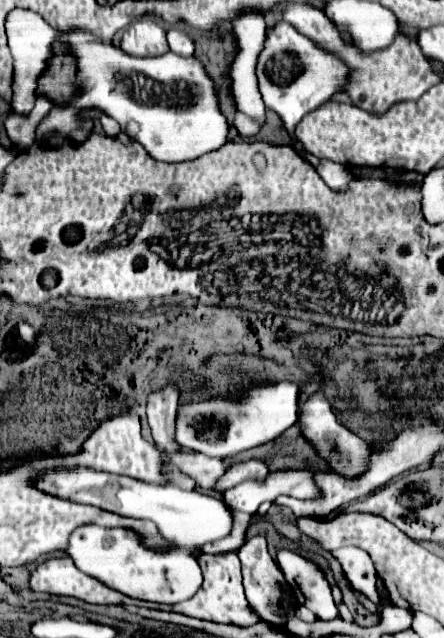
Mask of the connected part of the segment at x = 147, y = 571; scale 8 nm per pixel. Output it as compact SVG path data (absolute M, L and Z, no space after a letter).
M86 467L46 471L36 481L36 487L74 503L96 505L126 517L150 517L156 523L162 539L172 543L166 549L146 547L142 537L132 529L104 529L96 525L82 527L72 533L68 547L68 555L84 573L124 595L144 601L180 603L190 599L202 585L202 577L196 575L196 553L204 543L212 543L230 535L234 525L232 511L222 499L198 491L184 491L174 485L144 483L132 477L92 471Z

